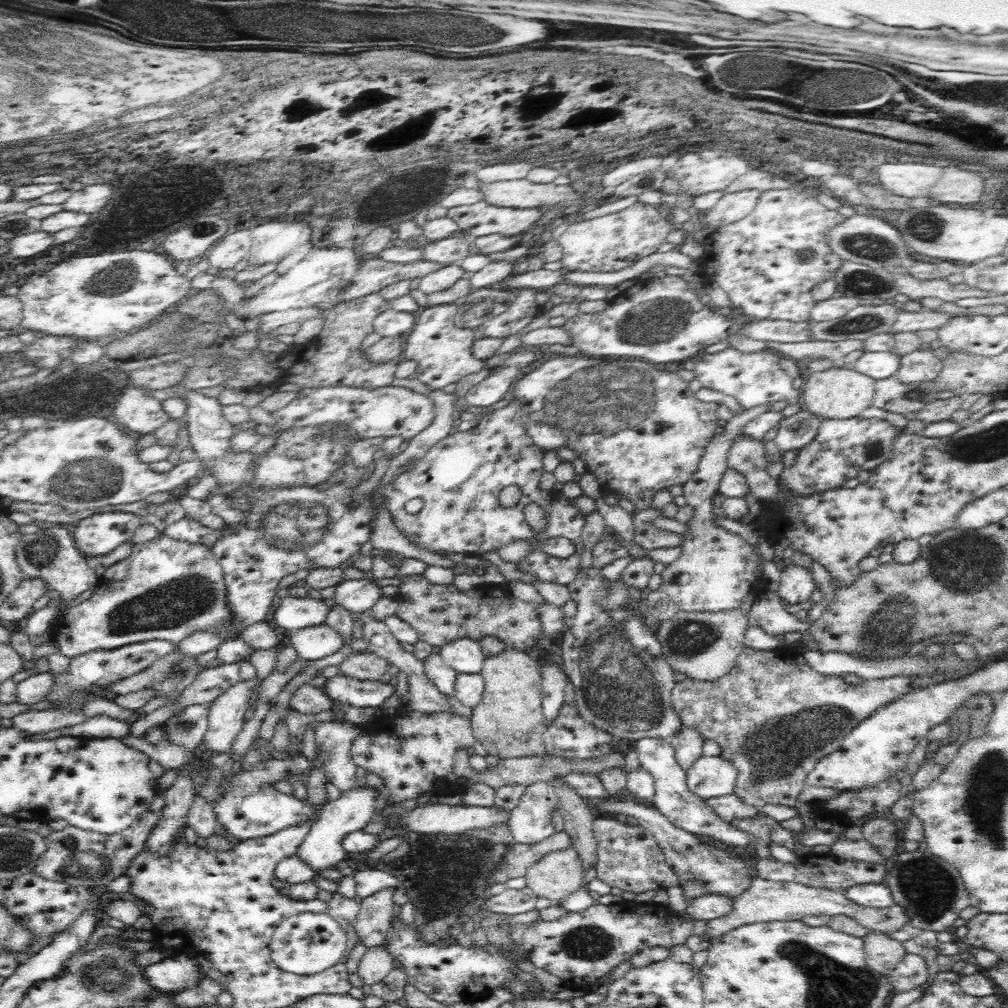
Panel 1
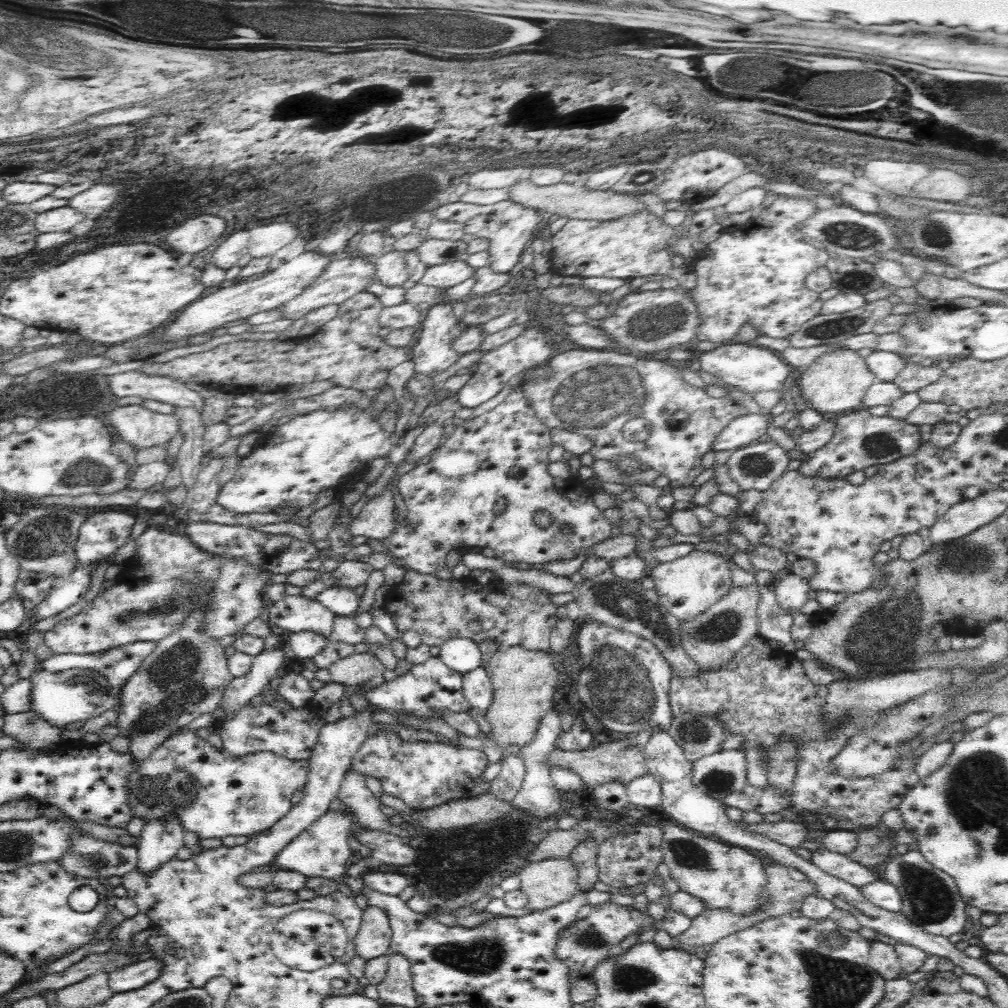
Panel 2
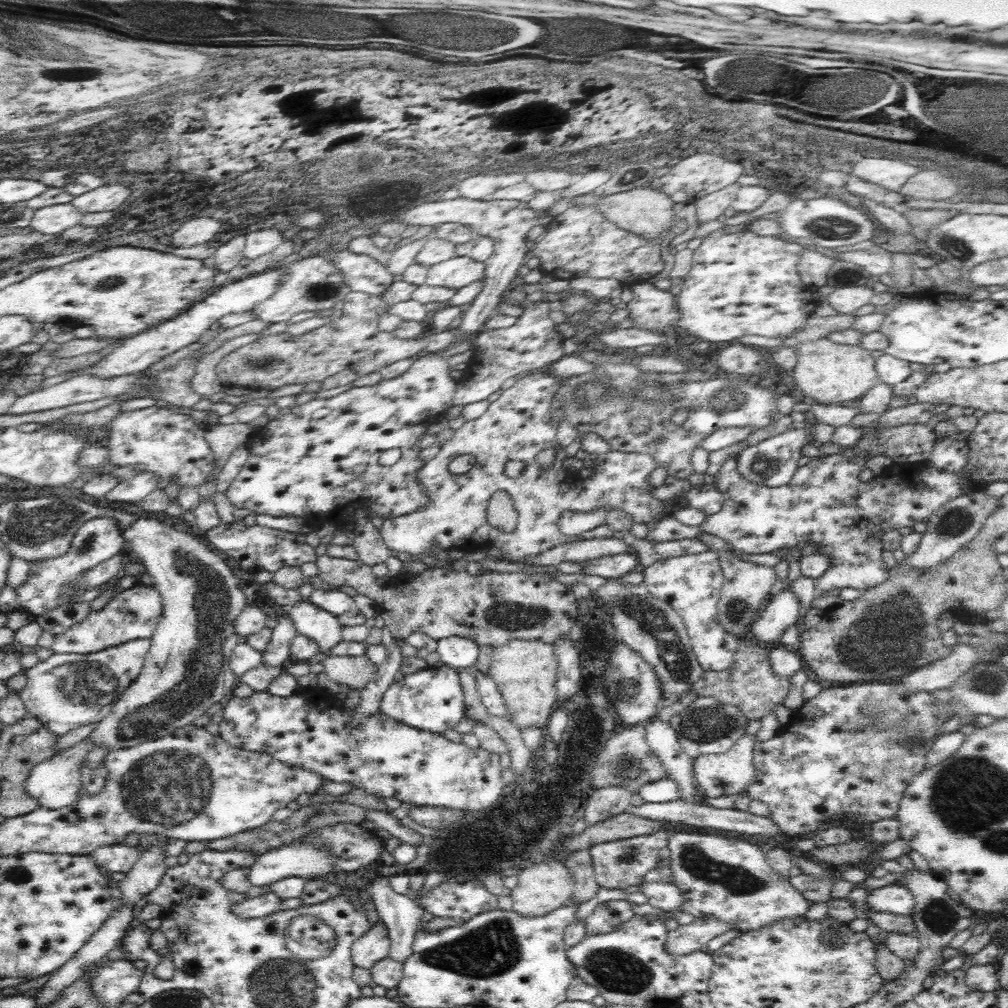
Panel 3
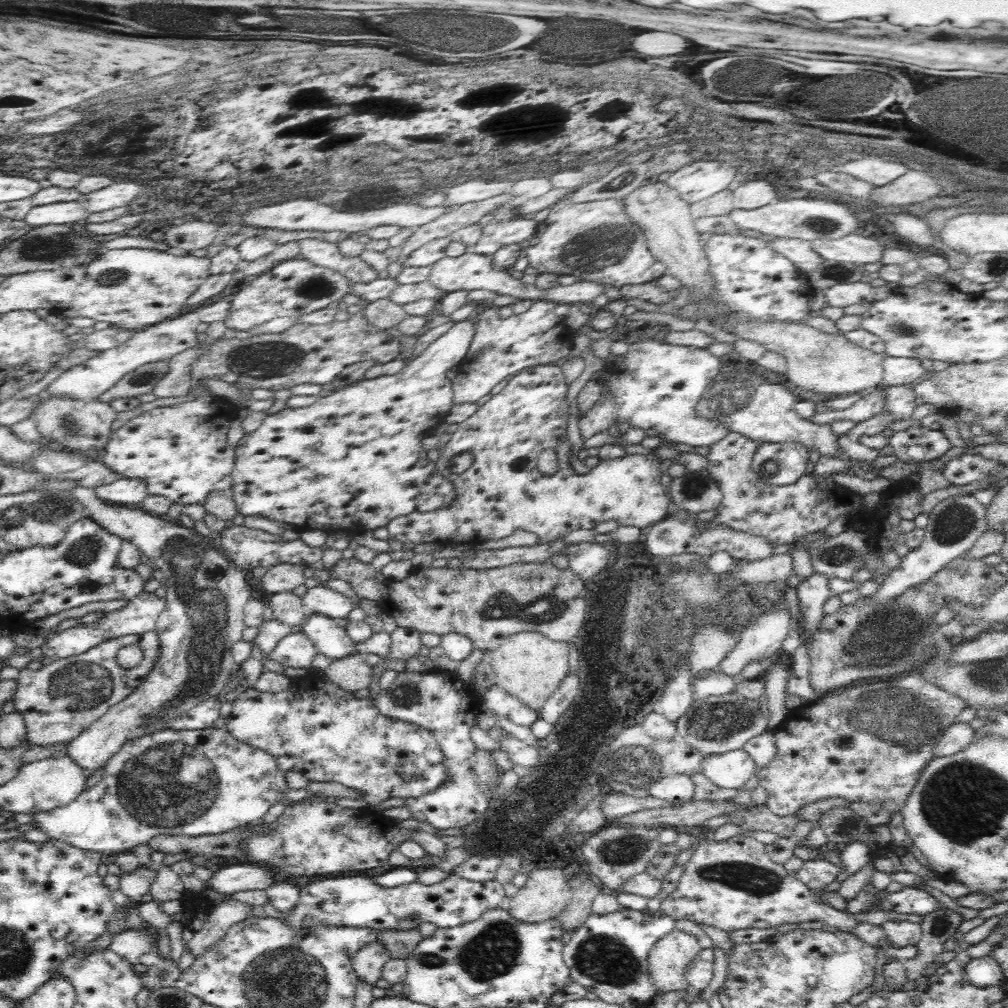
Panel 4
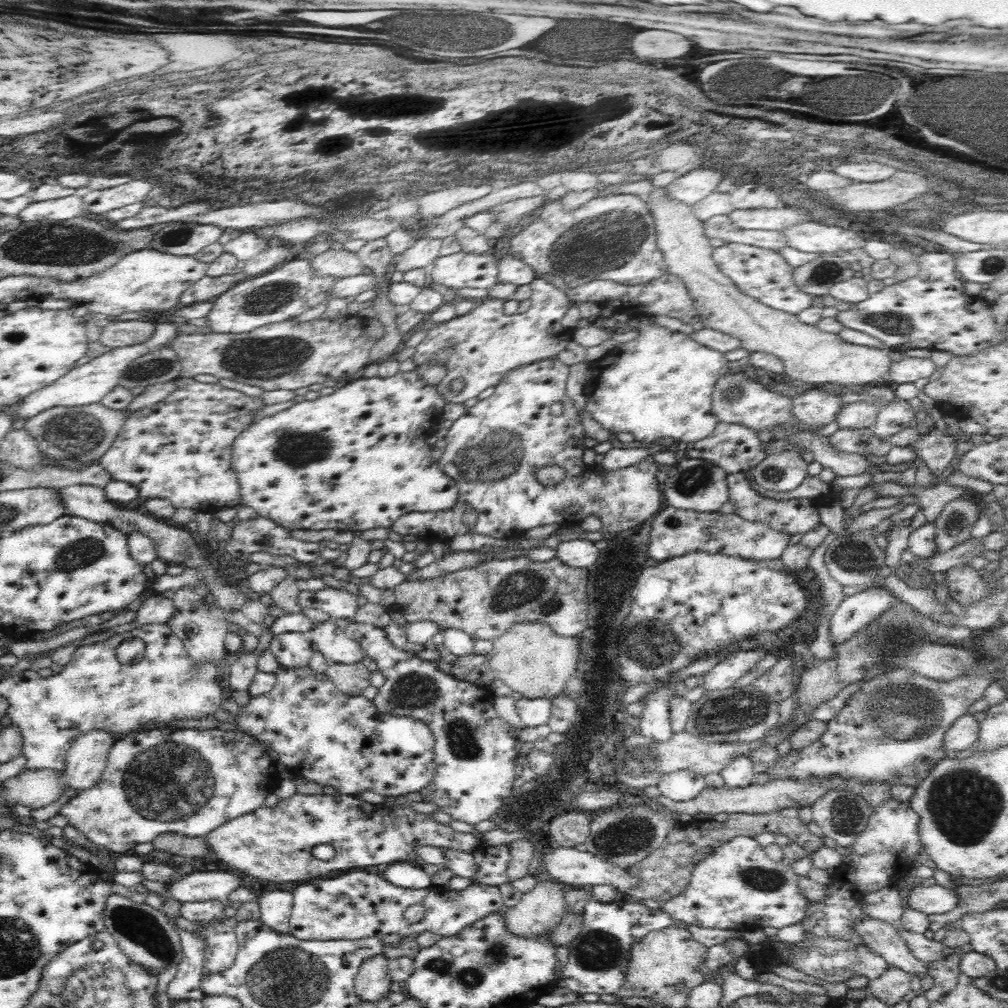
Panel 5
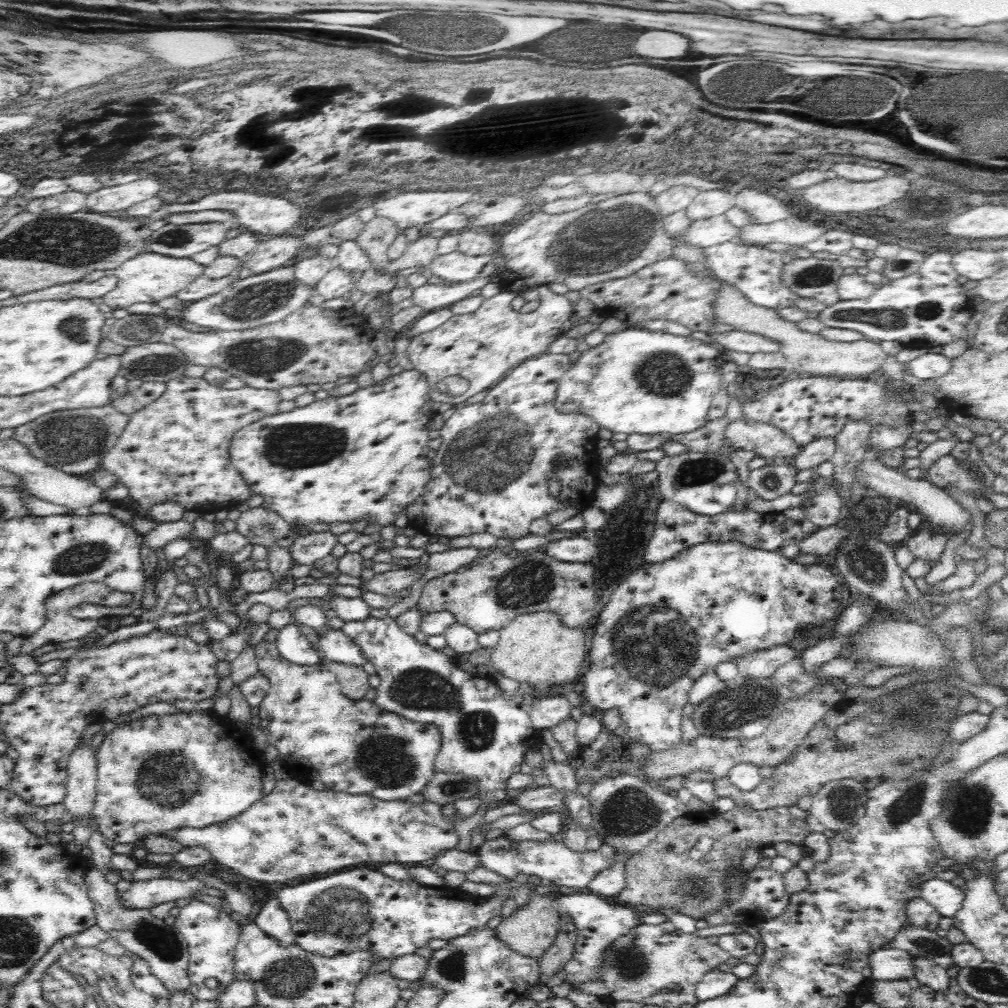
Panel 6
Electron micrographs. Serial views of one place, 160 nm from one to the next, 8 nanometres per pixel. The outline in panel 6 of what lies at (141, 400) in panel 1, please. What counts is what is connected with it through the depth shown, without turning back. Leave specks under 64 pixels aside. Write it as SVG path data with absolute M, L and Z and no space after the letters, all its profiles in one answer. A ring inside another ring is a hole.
M180 376L167 382L164 396L129 415L120 438L104 455L99 468L113 474L118 482L129 488L130 498L136 501L141 513L146 514L156 504L173 501L186 511L195 511L201 516L208 513L223 514L230 508L246 503L252 496L238 470L230 464L230 440L234 432L260 420L260 416L264 418L268 414L276 414L278 404L278 391L249 386L228 390L212 386L203 378Z

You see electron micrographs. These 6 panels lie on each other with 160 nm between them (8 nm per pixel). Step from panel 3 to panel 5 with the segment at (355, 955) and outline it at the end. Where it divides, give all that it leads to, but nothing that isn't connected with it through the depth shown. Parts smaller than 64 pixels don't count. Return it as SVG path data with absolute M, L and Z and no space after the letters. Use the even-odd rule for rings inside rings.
M383 953L362 960L354 982L356 994L361 1002L377 1003L389 993L391 979L388 975L388 961L389 958Z

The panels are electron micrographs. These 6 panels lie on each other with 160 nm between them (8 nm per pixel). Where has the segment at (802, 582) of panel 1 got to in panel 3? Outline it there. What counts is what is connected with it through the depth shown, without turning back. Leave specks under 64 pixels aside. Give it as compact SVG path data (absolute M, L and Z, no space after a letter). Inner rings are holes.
M789 587L776 588L766 602L766 610L751 624L747 636L769 647L780 640L788 626L797 624L799 618L799 598Z

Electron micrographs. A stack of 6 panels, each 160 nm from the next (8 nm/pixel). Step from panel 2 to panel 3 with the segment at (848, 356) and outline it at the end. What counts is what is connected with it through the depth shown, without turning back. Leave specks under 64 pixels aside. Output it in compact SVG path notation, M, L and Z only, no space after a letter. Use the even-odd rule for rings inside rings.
M824 338L814 342L800 343L795 348L798 357L797 365L794 367L795 391L810 397L817 404L832 406L832 404L856 401L880 382L876 369L874 369L875 358L870 355L869 350L861 346L836 344Z

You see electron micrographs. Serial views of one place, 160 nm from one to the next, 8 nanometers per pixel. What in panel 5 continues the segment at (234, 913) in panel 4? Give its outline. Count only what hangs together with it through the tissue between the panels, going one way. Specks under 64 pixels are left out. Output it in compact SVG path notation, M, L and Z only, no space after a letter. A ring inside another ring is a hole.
M177 929L180 945L182 945L182 960L180 960L176 978L168 984L167 995L171 1000L201 1000L200 980L204 970L205 938L194 936L189 931Z

